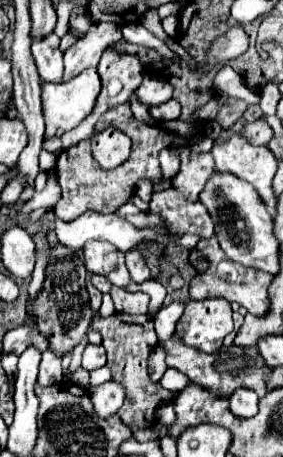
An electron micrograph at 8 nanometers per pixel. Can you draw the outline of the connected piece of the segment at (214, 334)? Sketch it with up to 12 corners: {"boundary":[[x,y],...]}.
{"boundary":[[225,299],[187,301],[175,335],[205,353],[233,331]]}

